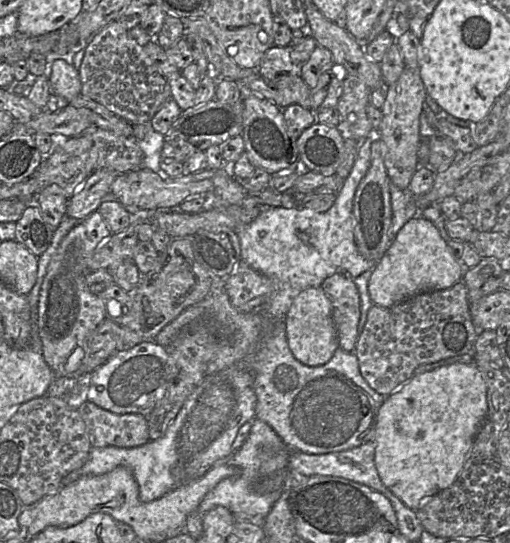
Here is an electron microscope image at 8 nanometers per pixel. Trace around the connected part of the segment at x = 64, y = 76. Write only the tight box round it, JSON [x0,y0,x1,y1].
[48,59,82,102]

